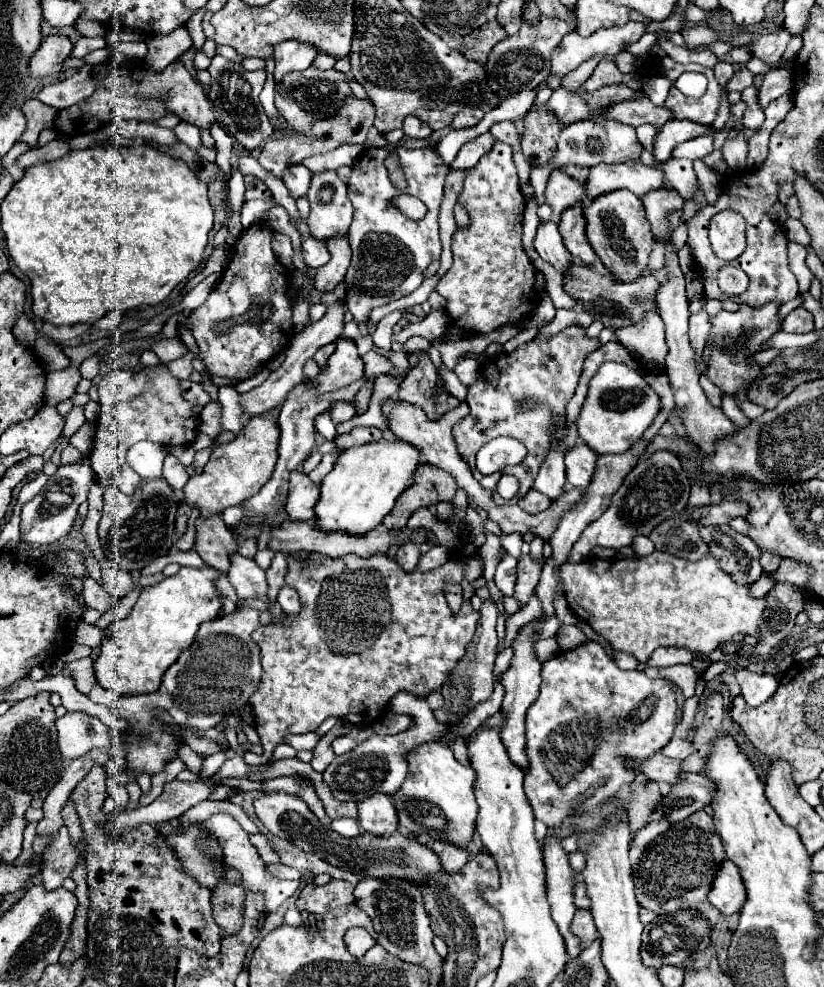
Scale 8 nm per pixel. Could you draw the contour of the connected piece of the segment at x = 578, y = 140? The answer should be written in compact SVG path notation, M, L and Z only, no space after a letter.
M603 119L599 123L595 121L577 121L577 123L571 123L569 127L563 127L559 139L557 139L557 151L553 155L553 159L549 159L547 165L543 167L531 167L531 175L529 175L529 181L531 185L535 187L535 197L537 197L537 203L540 206L545 202L545 185L547 185L547 177L551 175L553 169L561 169L563 165L567 163L573 163L573 165L581 165L581 167L593 167L593 165L599 165L599 163L625 163L625 161L637 161L641 157L641 143L637 141L635 137L635 129L629 127L629 125L623 125L623 123L617 123L613 119Z

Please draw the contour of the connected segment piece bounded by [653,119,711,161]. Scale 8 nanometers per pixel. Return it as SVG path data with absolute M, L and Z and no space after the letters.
M673 119L659 129L659 133L655 137L653 155L659 161L667 161L671 157L671 151L675 145L701 137L701 135L709 135L709 133L711 133L711 125L701 125L701 123L693 123L693 121L685 121L685 119L683 121Z

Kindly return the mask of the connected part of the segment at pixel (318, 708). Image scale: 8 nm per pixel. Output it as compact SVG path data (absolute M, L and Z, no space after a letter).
M469 541L461 545L459 549L459 555L451 561L447 561L443 567L439 569L433 569L429 573L403 573L403 569L397 565L397 561L389 555L373 555L371 559L361 559L357 555L347 555L345 559L325 559L323 555L317 555L317 553L309 553L309 551L295 551L293 553L293 559L289 559L287 563L287 575L285 575L285 583L295 587L297 593L299 593L299 599L301 599L301 611L295 615L295 617L289 617L285 615L283 619L279 619L277 623L269 623L267 627L257 627L251 635L251 639L259 645L261 649L261 665L263 665L263 675L261 675L261 681L257 685L257 691L251 695L249 699L249 705L251 709L255 711L255 731L257 735L261 737L261 743L263 743L263 755L251 755L253 759L247 759L249 765L263 765L267 761L271 761L273 757L273 751L279 743L283 743L283 737L285 733L309 733L309 731L315 731L327 717L337 717L337 719L343 719L343 721L349 721L353 725L367 725L367 723L373 723L379 719L379 715L387 709L389 701L393 699L395 693L399 691L407 691L411 695L417 695L419 699L427 699L429 693L433 691L441 691L441 685L443 681L447 679L447 673L457 665L457 661L461 659L461 655L465 655L465 645L469 643L469 639L475 635L475 627L477 627L477 619L479 619L479 613L473 609L469 601L464 601L461 605L461 609L457 613L453 613L449 609L449 603L443 595L443 585L445 585L445 579L449 581L455 581L455 583L461 583L463 581L463 565L459 563L459 557L473 557L477 553L477 547Z

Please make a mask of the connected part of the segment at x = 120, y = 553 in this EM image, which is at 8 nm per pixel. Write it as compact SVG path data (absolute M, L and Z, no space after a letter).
M147 479L141 481L133 495L123 495L117 487L109 487L103 491L103 517L99 525L99 537L103 549L109 553L111 561L125 569L135 571L149 565L153 559L167 555L173 545L175 535L175 513L177 513L177 497L165 479Z

